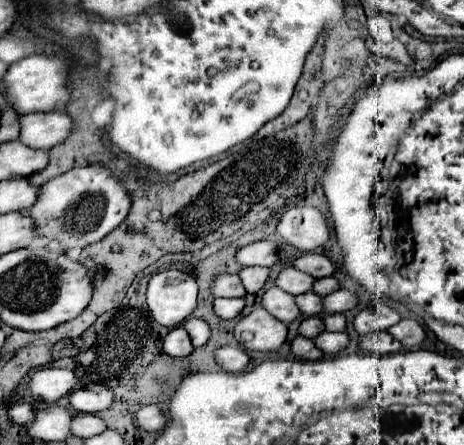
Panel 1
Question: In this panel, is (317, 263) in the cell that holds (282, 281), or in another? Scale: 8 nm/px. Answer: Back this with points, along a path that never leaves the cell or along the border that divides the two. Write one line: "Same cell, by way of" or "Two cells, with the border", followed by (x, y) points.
Two cells, with the border (290, 263), (295, 268), (297, 268), (297, 270), (300, 270), (301, 272), (306, 272), (308, 275), (311, 275), (313, 276), (313, 278), (316, 279)

